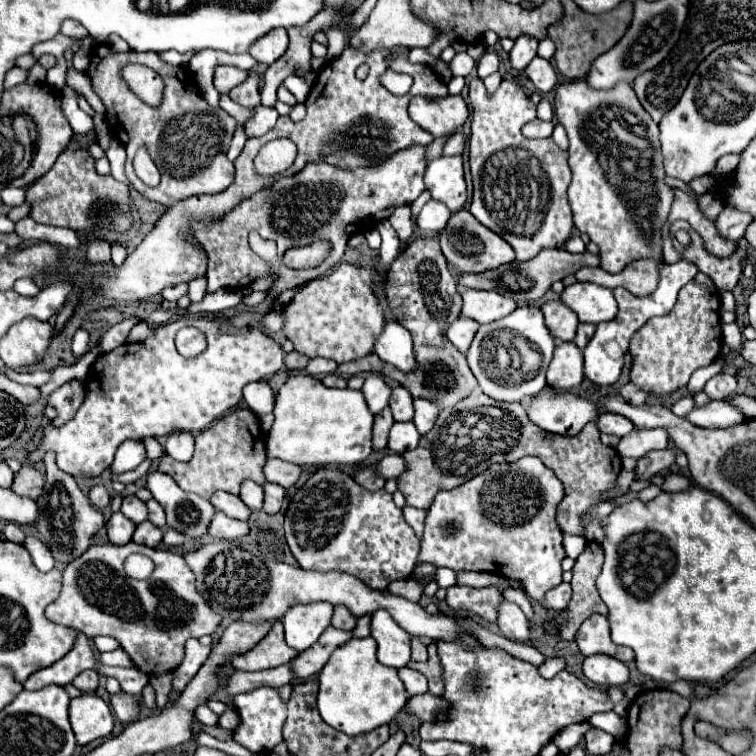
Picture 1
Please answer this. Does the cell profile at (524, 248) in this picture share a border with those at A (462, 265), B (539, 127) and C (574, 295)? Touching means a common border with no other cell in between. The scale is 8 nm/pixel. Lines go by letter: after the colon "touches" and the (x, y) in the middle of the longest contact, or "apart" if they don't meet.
A: touches (494, 232)
B: touches (531, 137)
C: apart

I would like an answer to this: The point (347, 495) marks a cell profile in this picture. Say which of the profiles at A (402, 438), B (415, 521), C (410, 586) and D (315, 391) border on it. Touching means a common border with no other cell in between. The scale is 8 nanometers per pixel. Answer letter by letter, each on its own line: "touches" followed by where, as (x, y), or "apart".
A: apart
B: touches (409, 525)
C: touches (396, 580)
D: touches (329, 465)

